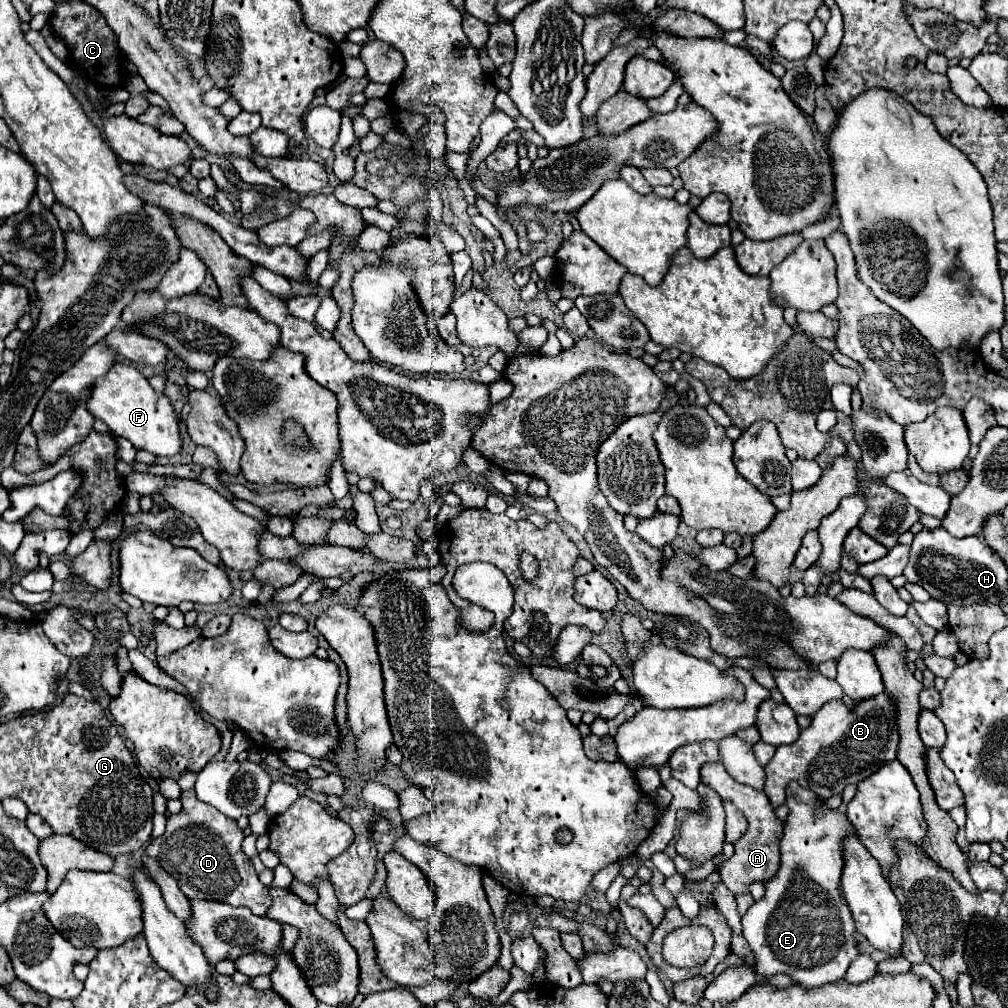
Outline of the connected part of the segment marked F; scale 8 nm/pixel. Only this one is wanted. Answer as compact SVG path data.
M112 364L108 374L98 378L90 388L86 408L94 418L106 422L114 436L130 440L134 448L144 448L154 456L174 456L180 450L182 442L174 408L170 406L168 398L154 392L142 372L130 364Z

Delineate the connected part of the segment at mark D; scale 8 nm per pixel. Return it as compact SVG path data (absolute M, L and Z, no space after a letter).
M186 790L180 794L180 802L182 802L182 810L176 816L168 818L166 824L166 832L152 840L146 846L146 852L156 858L162 868L166 868L176 880L180 890L188 896L188 898L206 898L206 900L216 900L216 902L226 902L232 906L246 906L250 908L254 914L264 916L268 906L270 906L270 894L268 888L258 880L256 870L252 866L252 860L242 852L242 840L244 840L244 832L238 826L236 820L230 820L228 816L222 816L216 808L210 808L208 804L202 804L196 796L194 790Z

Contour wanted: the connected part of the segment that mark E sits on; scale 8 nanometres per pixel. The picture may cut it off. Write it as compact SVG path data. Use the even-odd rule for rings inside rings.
M790 782L786 788L786 806L790 812L780 840L780 868L770 880L764 882L766 894L748 908L748 912L742 916L742 926L744 938L748 940L748 946L756 958L754 968L760 976L770 978L776 974L786 974L802 988L816 988L834 980L842 980L852 958L858 956L856 940L852 936L854 920L840 890L844 870L842 846L848 836L856 836L856 830L844 812L826 808L812 790L802 788L796 782Z

